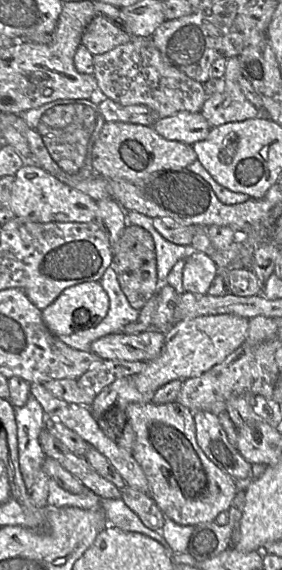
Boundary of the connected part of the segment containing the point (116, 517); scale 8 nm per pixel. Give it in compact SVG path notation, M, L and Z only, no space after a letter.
M122 498L101 499L101 507L108 520L108 525L123 531L143 534L166 546L162 532L155 532L147 528L139 517L124 503Z

